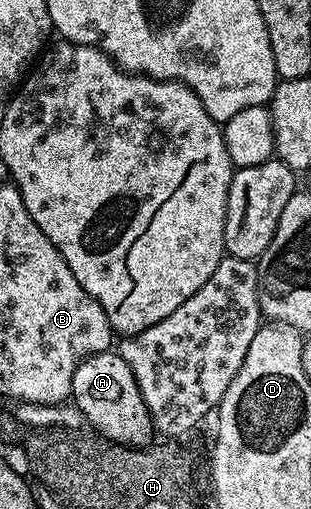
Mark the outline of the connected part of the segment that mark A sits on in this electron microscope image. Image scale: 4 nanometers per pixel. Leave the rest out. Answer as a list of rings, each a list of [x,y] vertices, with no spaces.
[[[120,352],[97,353],[81,361],[72,375],[72,391],[70,393],[73,403],[76,403],[82,415],[89,421],[96,434],[105,439],[126,447],[145,447],[154,440],[155,430],[153,420],[143,403],[143,395],[131,375],[131,367],[121,358]]]

